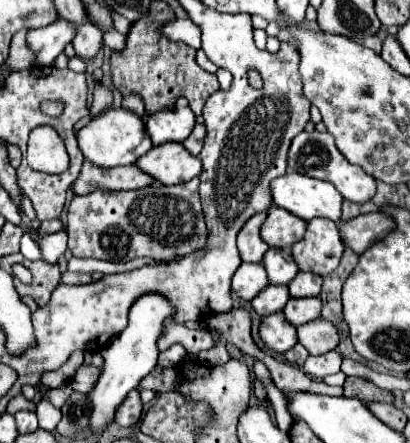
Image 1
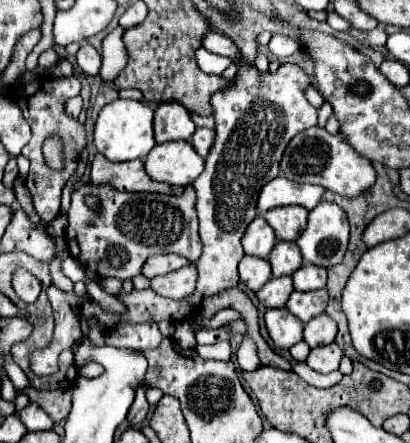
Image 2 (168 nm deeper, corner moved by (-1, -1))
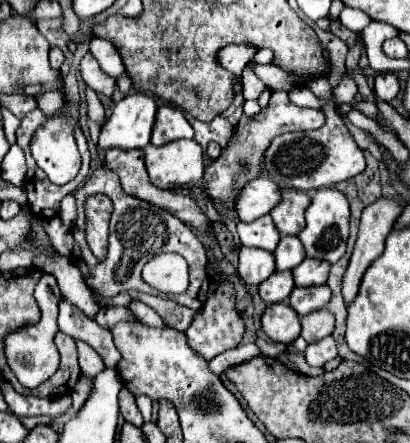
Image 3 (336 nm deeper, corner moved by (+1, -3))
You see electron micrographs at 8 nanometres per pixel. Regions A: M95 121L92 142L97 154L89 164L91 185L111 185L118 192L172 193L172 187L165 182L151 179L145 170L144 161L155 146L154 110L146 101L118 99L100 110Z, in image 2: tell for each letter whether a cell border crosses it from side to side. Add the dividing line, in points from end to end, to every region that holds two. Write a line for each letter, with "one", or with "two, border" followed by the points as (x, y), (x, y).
A: two, border (98, 153), (114, 162), (136, 158), (143, 161)

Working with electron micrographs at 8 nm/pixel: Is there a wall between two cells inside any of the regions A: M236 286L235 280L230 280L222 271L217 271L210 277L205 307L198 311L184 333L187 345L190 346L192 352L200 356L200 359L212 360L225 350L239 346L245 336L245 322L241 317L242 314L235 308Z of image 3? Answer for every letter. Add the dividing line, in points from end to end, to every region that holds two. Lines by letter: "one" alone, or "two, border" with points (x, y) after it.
A: one

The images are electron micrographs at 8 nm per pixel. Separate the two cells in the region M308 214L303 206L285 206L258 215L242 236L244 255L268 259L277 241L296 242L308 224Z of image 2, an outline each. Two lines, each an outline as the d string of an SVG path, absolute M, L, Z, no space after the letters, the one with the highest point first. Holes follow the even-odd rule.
M285 206L270 208L262 217L273 229L277 241L296 242L308 224L308 214L303 206Z
M258 215L252 220L241 239L244 255L262 259L268 259L276 242L273 229L262 215Z

